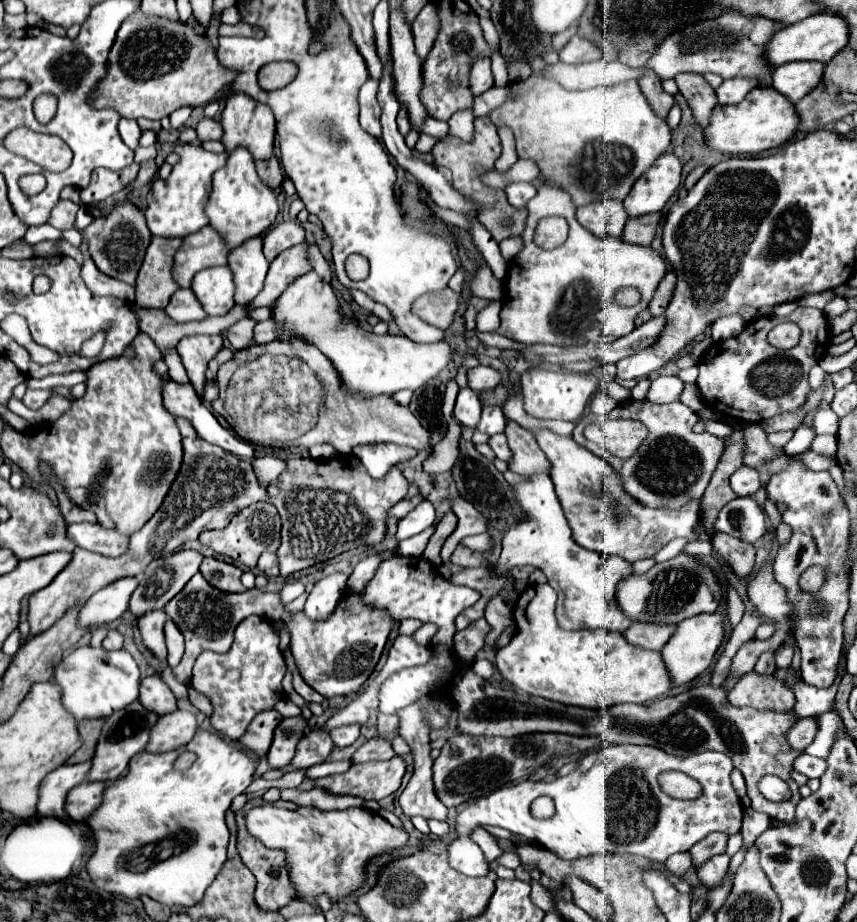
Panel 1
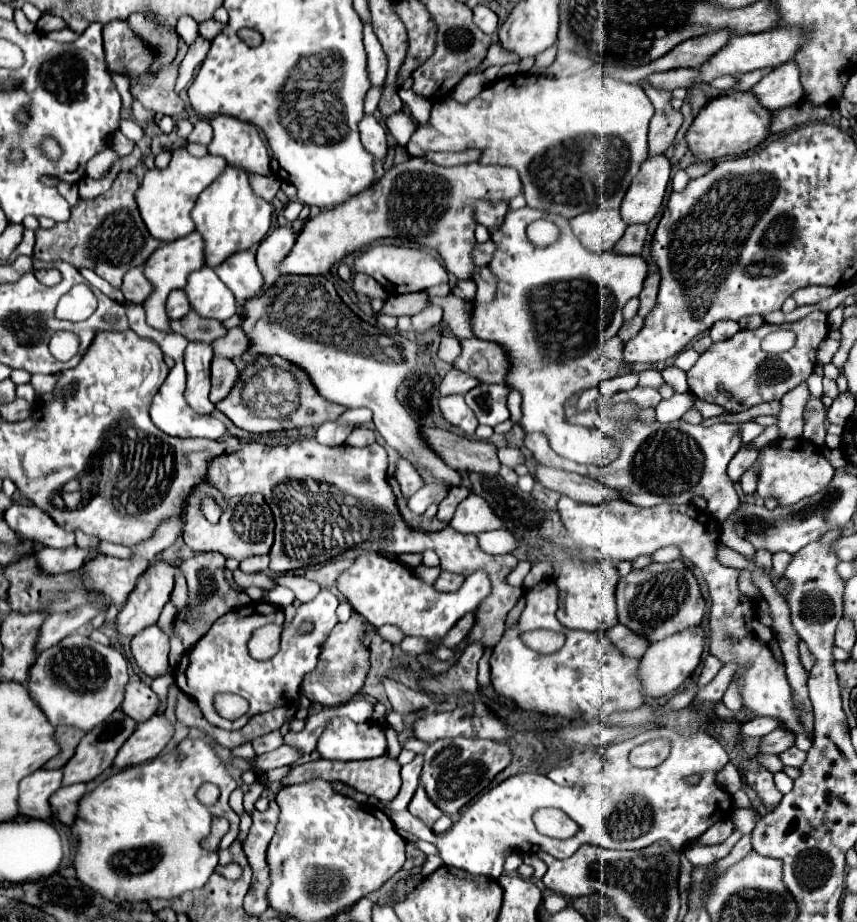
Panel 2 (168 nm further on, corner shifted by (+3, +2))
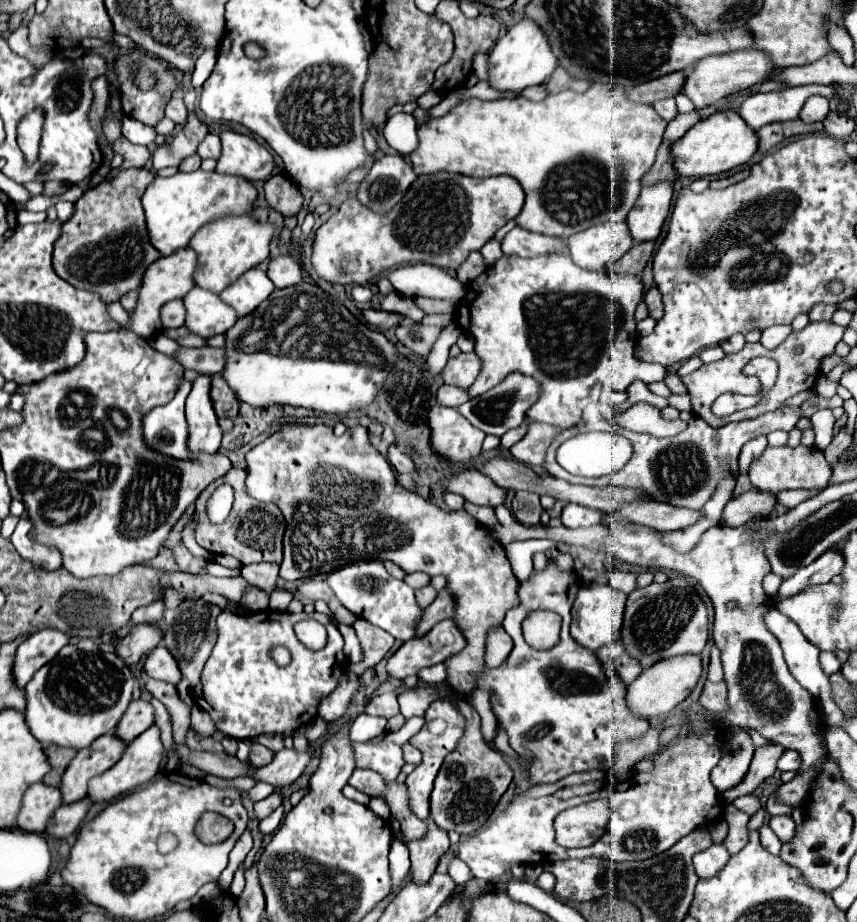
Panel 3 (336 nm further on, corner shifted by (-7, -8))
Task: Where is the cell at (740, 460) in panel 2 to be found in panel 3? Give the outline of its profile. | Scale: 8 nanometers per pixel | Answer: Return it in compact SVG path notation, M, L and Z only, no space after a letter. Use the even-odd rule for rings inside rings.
M757 436L753 440L749 440L739 454L739 472L745 474L749 472L749 464L751 460L757 460L757 456L761 456L761 452L767 448L767 436Z

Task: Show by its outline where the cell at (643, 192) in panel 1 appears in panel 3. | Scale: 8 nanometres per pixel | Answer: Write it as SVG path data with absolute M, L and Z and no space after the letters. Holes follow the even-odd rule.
M659 182L641 190L633 210L627 216L627 226L635 242L655 240L661 234L663 222L671 208L671 198L671 182Z

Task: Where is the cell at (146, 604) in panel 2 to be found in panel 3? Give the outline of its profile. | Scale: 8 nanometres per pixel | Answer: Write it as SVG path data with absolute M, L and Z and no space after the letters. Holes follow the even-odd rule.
M139 624L133 626L129 636L125 636L117 646L115 646L115 654L127 664L127 666L135 666L141 656L147 656L153 648L157 648L159 640L163 638L163 632L151 624Z

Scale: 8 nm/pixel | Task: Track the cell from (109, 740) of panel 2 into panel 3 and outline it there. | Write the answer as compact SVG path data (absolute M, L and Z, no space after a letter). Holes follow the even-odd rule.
M105 734L97 738L89 748L77 750L75 758L67 766L63 780L59 784L61 802L71 804L81 800L87 794L87 780L115 766L123 750L125 750L125 742L121 742L113 734Z

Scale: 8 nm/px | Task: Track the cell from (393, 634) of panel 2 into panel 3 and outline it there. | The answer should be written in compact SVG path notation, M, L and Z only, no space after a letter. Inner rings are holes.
M361 618L353 624L353 628L355 628L361 648L363 648L363 660L359 664L351 666L351 670L357 672L357 676L361 676L367 668L373 668L381 662L381 658L393 646L395 638L391 634L387 634L385 630L377 628L375 624L369 624L367 620L361 620Z

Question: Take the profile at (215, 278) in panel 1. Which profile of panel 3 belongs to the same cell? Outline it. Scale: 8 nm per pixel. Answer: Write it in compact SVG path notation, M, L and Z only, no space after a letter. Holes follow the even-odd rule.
M195 286L187 292L183 302L187 310L185 326L197 336L211 338L215 334L223 334L237 322L233 308L221 304L221 298L209 290Z

